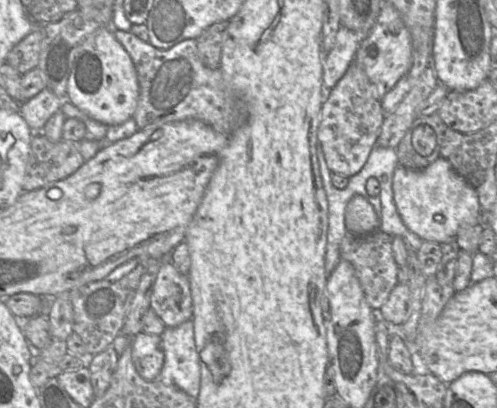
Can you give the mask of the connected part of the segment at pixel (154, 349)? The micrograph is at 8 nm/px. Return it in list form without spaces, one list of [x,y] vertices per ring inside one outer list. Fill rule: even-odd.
[[[140,332],[132,338],[131,347],[138,374],[147,381],[157,380],[164,365],[161,336]]]

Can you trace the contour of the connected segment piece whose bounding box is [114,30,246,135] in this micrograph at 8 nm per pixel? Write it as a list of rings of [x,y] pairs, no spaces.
[[[114,30],[116,39],[130,55],[137,71],[139,97],[132,119],[139,129],[163,123],[200,120],[215,131],[230,135],[246,121],[246,109],[227,86],[220,68],[210,69],[199,59],[196,39],[169,49],[158,49],[130,31]]]

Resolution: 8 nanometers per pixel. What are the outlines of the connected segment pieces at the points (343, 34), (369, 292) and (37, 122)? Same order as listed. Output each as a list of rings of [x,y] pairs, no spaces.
[[[341,25],[332,50],[326,54],[322,51],[323,84],[326,90],[332,90],[355,61],[361,41],[362,36]]]
[[[377,230],[363,236],[348,233],[340,243],[340,257],[353,265],[366,300],[374,311],[379,311],[398,284],[399,266],[393,256],[392,242],[393,236]]]
[[[46,87],[21,103],[20,114],[34,133],[42,133],[49,118],[61,109],[63,101]]]

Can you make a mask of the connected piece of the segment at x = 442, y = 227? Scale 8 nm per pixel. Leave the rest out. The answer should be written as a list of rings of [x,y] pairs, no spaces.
[[[438,158],[422,170],[411,170],[399,164],[393,174],[393,195],[398,213],[405,226],[423,241],[445,243],[456,239],[462,227],[481,222],[481,207],[475,188],[453,168],[445,158]]]

